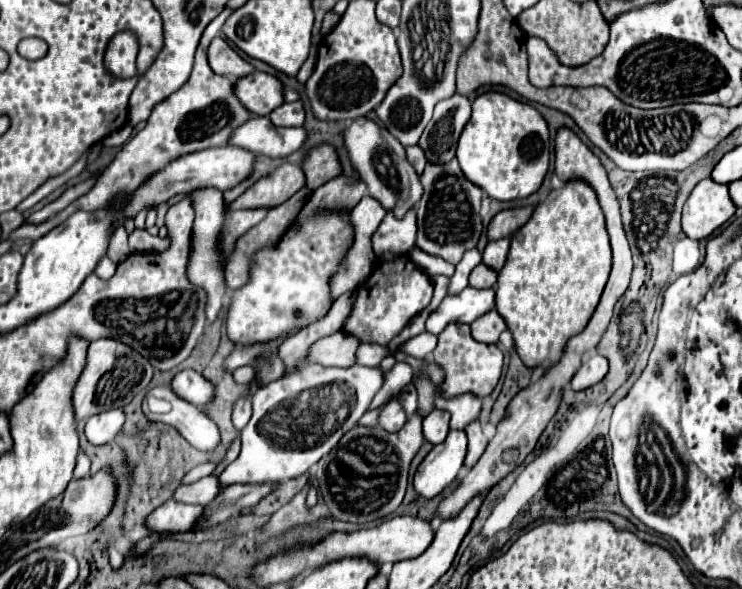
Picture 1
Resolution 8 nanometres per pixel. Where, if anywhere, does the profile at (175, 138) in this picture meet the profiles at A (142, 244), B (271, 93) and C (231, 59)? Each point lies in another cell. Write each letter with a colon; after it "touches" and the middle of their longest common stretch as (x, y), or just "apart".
A: apart
B: touches (239, 99)
C: touches (210, 66)

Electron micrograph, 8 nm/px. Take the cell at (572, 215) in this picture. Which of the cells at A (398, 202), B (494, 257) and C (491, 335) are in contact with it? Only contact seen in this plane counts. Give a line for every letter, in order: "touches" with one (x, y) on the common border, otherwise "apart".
A: apart
B: touches (507, 254)
C: touches (502, 317)

